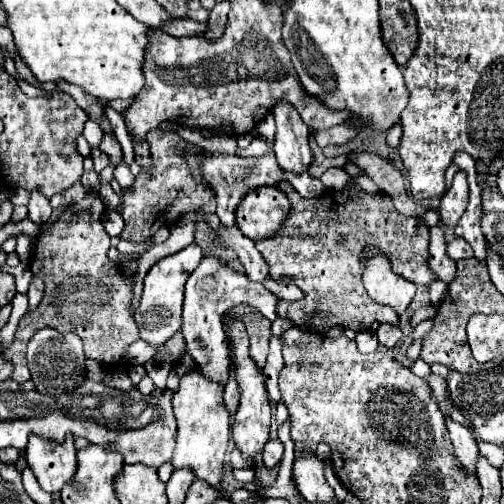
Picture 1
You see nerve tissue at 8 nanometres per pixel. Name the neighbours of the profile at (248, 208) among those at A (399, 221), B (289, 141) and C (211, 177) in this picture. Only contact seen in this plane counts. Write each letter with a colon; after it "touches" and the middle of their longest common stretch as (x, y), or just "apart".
A: touches (285, 219)
B: apart
C: touches (246, 194)

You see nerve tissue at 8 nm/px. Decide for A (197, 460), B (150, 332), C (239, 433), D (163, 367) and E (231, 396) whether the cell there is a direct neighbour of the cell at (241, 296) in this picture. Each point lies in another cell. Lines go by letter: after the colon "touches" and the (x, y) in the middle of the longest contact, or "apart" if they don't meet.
A: touches (209, 379)
B: touches (184, 293)
C: touches (227, 339)
D: touches (184, 340)
E: touches (228, 377)

